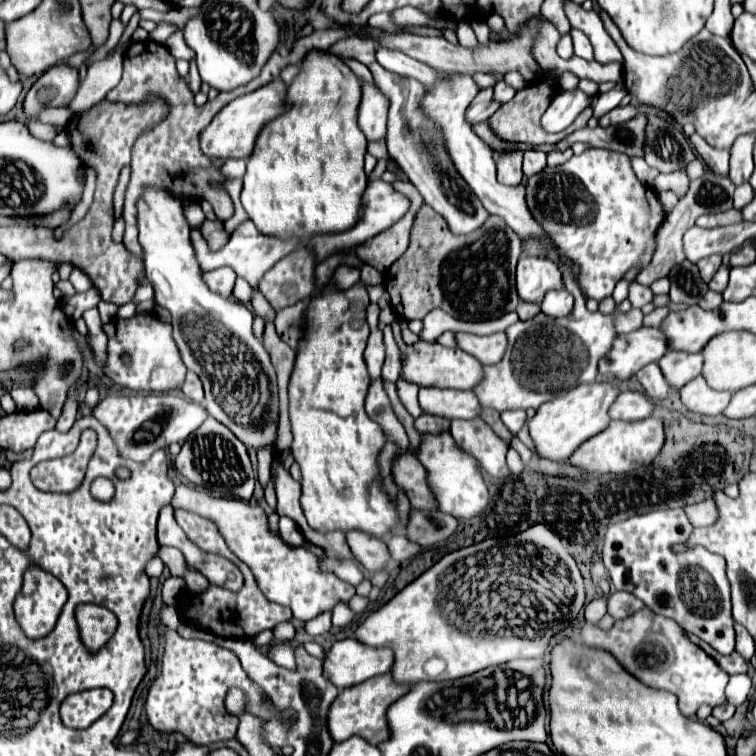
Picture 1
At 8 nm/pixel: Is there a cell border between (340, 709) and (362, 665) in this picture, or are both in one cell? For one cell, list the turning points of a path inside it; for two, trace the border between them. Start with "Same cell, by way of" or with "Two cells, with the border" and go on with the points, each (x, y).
Two cells, with the border (341, 690), (349, 688), (349, 686), (359, 685), (361, 682), (391, 671)

